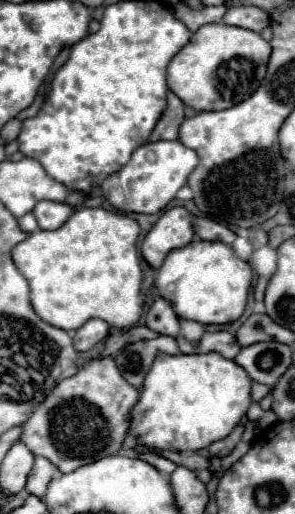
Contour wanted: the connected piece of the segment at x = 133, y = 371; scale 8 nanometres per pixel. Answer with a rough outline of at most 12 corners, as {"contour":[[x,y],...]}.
{"contour":[[173,337],[129,343],[117,355],[121,375],[143,387],[157,353],[177,355]]}

